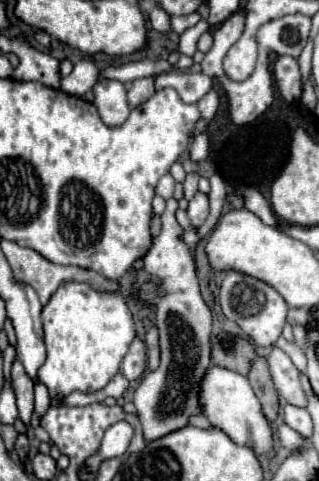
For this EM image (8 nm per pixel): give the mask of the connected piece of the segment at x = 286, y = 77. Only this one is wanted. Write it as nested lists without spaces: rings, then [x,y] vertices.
[[[278,57],[274,63],[274,77],[286,103],[294,103],[300,99],[302,75],[294,57]]]

